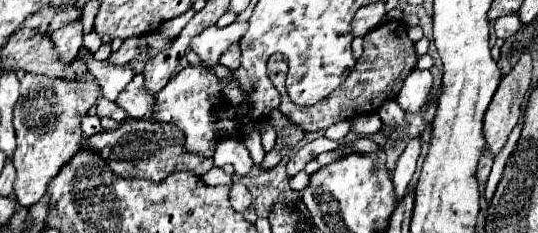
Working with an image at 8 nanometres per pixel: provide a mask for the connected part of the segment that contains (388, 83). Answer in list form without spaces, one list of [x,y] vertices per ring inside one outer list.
[[[387,20],[385,24],[373,28],[373,32],[367,32],[363,38],[363,56],[357,60],[353,72],[349,78],[335,88],[325,100],[313,104],[313,106],[297,106],[291,100],[281,100],[279,112],[297,124],[303,132],[317,132],[325,130],[331,124],[337,124],[341,120],[351,120],[363,114],[373,114],[377,108],[393,98],[397,98],[401,84],[417,68],[417,52],[415,44],[407,36],[407,26],[397,20]]]

